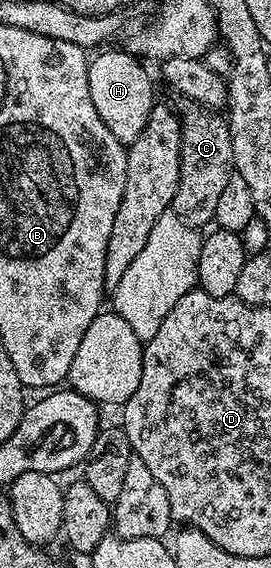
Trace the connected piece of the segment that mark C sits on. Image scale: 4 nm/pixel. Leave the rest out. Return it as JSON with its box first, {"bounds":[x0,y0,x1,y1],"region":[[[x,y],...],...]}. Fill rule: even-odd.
{"bounds":[172,99,233,226],"region":[[[182,99],[179,107],[181,121],[181,149],[179,150],[179,186],[175,190],[172,211],[187,224],[202,226],[214,219],[223,194],[233,172],[231,134],[224,115],[197,104],[194,100]]]}

